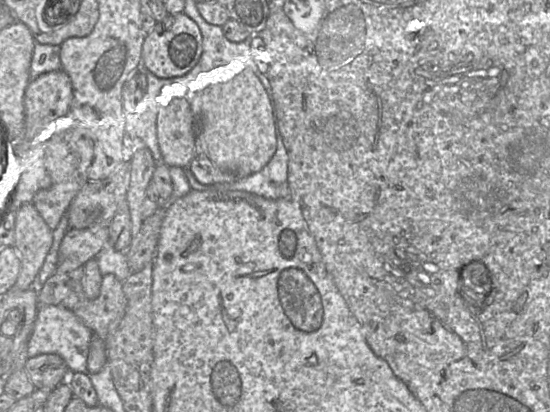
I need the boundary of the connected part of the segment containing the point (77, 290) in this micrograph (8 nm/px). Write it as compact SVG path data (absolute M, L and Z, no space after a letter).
M83 267L73 271L56 271L38 288L39 306L56 305L72 311L88 327L94 335L106 339L112 325L115 325L124 315L125 296L122 290L122 282L114 275L108 274L102 277L100 294L95 299L88 298L82 286Z

